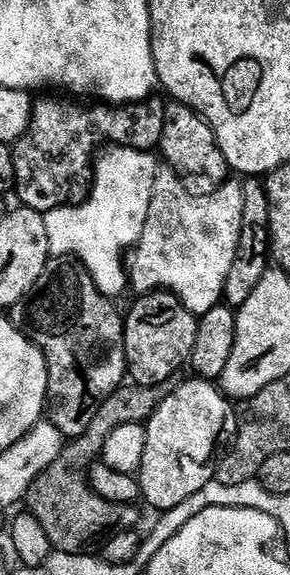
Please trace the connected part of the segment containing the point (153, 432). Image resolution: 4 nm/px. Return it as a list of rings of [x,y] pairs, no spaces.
[[[197,376],[191,379],[178,387],[175,385],[145,423],[146,443],[140,471],[142,496],[145,505],[157,512],[176,508],[216,478],[216,467],[220,462],[218,445],[226,429],[229,426],[231,429],[236,414],[235,407],[230,407],[233,406],[231,399],[213,381]]]

